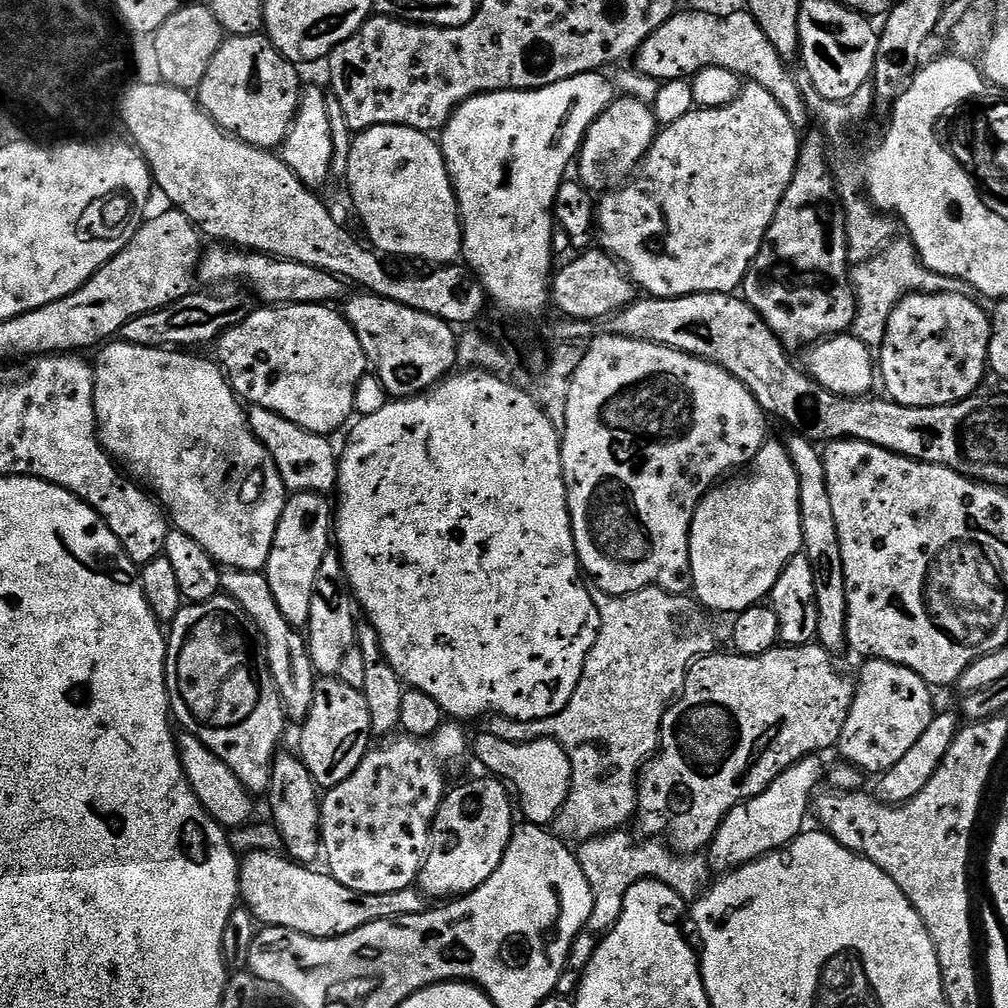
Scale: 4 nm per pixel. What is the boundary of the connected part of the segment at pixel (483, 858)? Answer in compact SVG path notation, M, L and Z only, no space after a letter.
M499 778L487 779L458 785L440 803L432 823L428 853L418 877L418 887L425 897L465 896L482 886L502 862L514 829L514 800L505 781Z

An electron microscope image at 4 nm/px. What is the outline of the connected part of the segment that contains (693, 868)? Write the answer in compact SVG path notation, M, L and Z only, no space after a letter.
M624 830L610 832L606 836L595 836L592 840L583 841L578 848L578 857L581 868L585 871L586 878L593 888L594 906L593 913L590 914L587 927L599 934L607 933L609 928L615 926L618 918L622 914L622 906L630 886L634 886L640 880L662 880L666 886L673 888L677 894L685 900L692 902L701 895L702 890L707 889L710 884L710 865L707 855L704 854L677 854L667 843L657 842L648 838L645 844L635 844Z

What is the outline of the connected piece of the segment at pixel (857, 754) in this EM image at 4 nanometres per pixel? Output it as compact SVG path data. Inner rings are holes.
M874 660L863 661L864 669L858 675L854 702L846 718L846 726L840 735L839 759L853 764L865 774L882 774L906 755L906 750L922 738L926 726L930 726L933 689L921 676L906 666L894 662Z

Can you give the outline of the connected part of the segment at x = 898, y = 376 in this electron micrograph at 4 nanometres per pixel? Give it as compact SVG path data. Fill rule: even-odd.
M915 292L906 298L902 298L902 302L898 302L898 306L890 314L890 322L886 326L886 334L882 346L878 349L878 376L884 380L884 388L887 399L894 404L902 406L910 406L911 408L941 408L947 404L957 404L963 400L968 400L971 396L977 395L981 390L980 383L984 380L984 372L989 371L988 367L988 351L990 350L990 338L992 337L992 322L989 313L982 310L982 306L972 296L963 296L962 294L954 294L947 292L946 294L922 294Z

